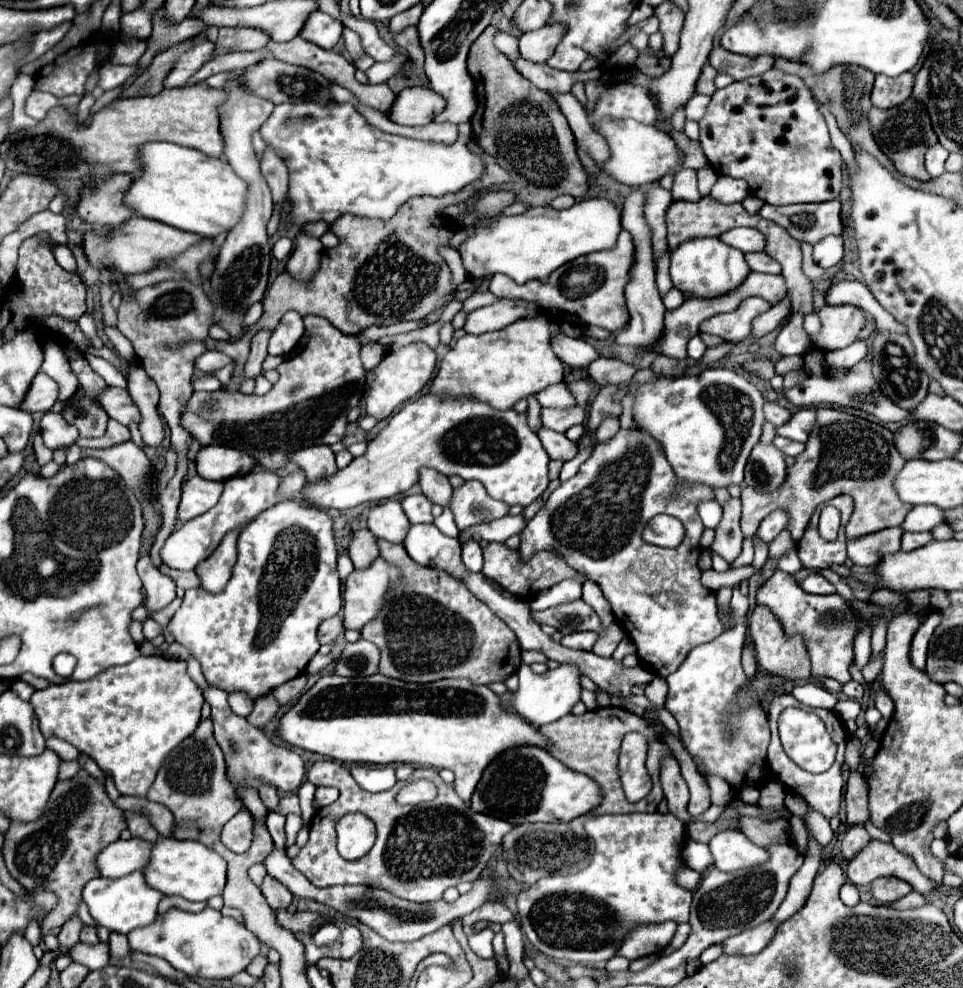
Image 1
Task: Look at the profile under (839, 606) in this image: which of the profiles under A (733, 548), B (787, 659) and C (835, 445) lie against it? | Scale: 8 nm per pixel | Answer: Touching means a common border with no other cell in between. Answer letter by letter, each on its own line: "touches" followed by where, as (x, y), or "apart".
A: apart
B: touches (788, 636)
C: apart

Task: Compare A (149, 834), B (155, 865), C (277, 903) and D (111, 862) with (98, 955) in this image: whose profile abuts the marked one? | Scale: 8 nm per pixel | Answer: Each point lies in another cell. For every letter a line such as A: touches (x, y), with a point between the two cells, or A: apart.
A: apart
B: apart
C: apart
D: apart

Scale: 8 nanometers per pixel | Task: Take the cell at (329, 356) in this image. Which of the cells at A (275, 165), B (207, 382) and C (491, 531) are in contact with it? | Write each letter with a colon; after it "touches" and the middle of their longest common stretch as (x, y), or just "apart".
A: apart
B: touches (208, 391)
C: apart

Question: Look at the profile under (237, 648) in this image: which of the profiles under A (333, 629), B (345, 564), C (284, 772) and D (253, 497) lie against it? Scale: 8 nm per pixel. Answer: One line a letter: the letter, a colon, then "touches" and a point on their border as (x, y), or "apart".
A: touches (320, 624)
B: touches (337, 567)
C: touches (219, 688)
D: touches (262, 511)

